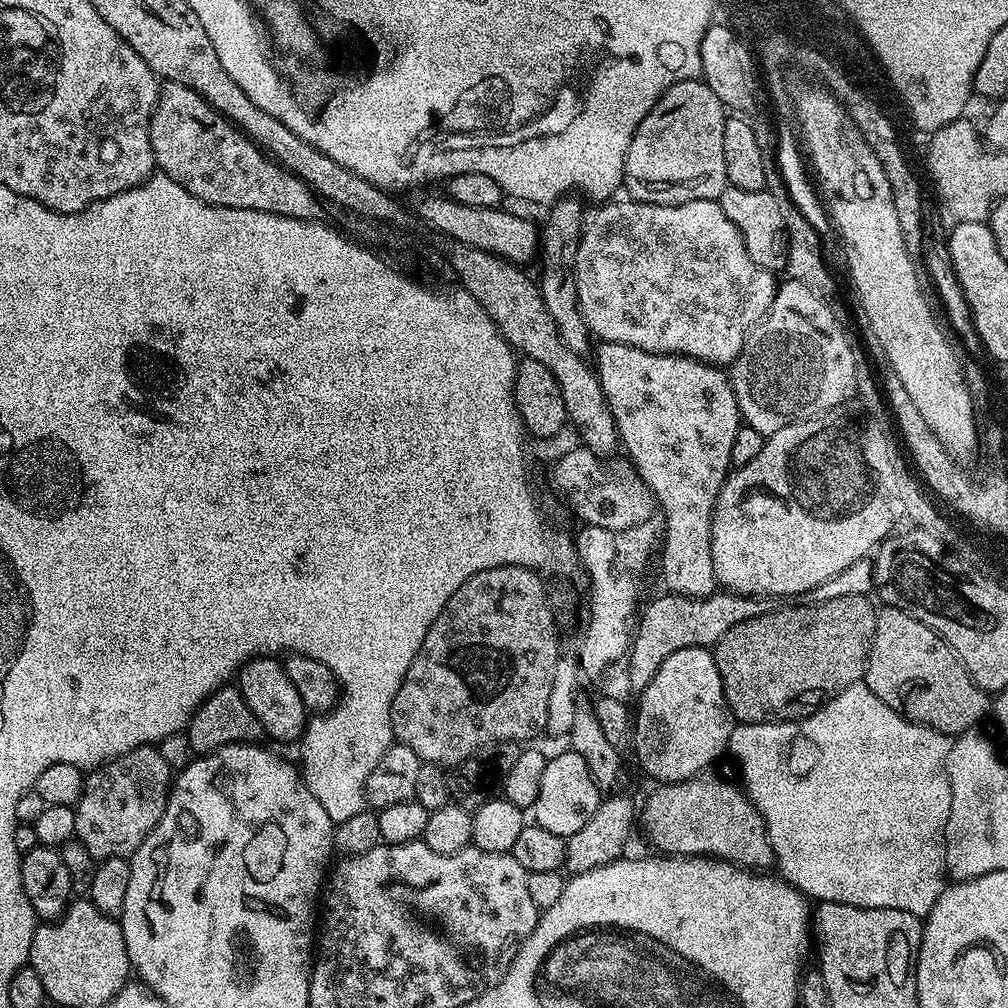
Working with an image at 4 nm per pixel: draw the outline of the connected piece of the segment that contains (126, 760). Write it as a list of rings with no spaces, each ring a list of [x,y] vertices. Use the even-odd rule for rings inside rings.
[[[159,747],[135,748],[93,768],[84,777],[84,789],[76,810],[75,839],[90,850],[96,861],[131,858],[154,830],[168,805],[173,769],[162,758]]]

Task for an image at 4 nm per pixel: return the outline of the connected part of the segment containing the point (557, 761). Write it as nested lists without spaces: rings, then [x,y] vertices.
[[[565,750],[549,759],[546,770],[542,773],[542,787],[538,790],[538,798],[532,803],[530,816],[535,824],[542,826],[542,830],[550,830],[550,834],[567,838],[578,834],[578,830],[582,830],[582,826],[590,822],[601,799],[601,789],[596,787],[582,754]]]

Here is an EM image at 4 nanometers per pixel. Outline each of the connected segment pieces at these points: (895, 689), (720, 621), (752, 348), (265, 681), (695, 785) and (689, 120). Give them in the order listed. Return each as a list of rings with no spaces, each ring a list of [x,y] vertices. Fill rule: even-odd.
[[[884,606],[876,613],[874,638],[870,646],[868,664],[864,667],[863,683],[899,716],[905,716],[913,724],[924,724],[928,728],[943,732],[949,738],[955,738],[962,732],[973,731],[979,725],[976,723],[990,712],[989,697],[984,689],[972,681],[966,666],[962,666],[952,647],[933,628],[897,608]]]
[[[725,590],[702,599],[675,594],[663,595],[652,601],[645,611],[641,611],[633,631],[633,642],[626,657],[626,665],[628,664],[628,682],[636,694],[644,692],[659,666],[670,654],[686,648],[713,647],[721,635],[738,622],[758,617],[772,608],[769,599],[741,596]]]
[[[785,279],[783,283],[776,289],[776,297],[770,306],[770,310],[764,315],[763,320],[748,333],[748,337],[744,340],[742,350],[738,354],[738,358],[730,365],[730,379],[732,389],[736,395],[736,401],[740,407],[740,415],[743,423],[747,427],[753,428],[762,434],[765,438],[772,436],[778,430],[782,430],[782,426],[790,426],[797,424],[799,420],[810,420],[814,416],[823,416],[825,412],[831,412],[839,409],[840,404],[844,404],[848,399],[856,396],[856,379],[854,378],[854,362],[858,359],[857,353],[852,353],[852,344],[848,341],[848,336],[844,333],[842,325],[836,321],[836,316],[832,313],[833,309],[826,303],[822,302],[822,298],[818,298],[818,294],[814,294],[814,290],[810,290],[807,286],[802,286],[802,282],[797,280]]]
[[[256,656],[243,664],[238,673],[238,687],[242,698],[246,698],[246,706],[254,710],[254,718],[262,722],[265,737],[269,741],[281,740],[288,744],[303,734],[310,713],[302,698],[298,698],[298,690],[294,690],[290,678],[286,678],[283,663],[276,656]]]
[[[701,774],[691,776],[679,784],[660,784],[644,800],[644,809],[639,809],[638,824],[644,827],[644,836],[653,844],[657,853],[666,856],[707,856],[717,860],[726,860],[740,868],[749,870],[768,870],[773,867],[774,857],[764,819],[747,792],[739,783],[727,780],[724,776]]]
[[[703,79],[683,80],[668,87],[662,94],[662,98],[658,98],[658,102],[650,110],[650,114],[646,114],[646,118],[642,118],[642,122],[626,150],[623,187],[626,192],[628,188],[627,195],[631,199],[641,200],[647,204],[685,204],[695,200],[719,200],[722,190],[729,183],[726,178],[726,154],[722,154],[722,130],[724,129],[725,119],[726,109],[724,103],[716,97],[714,90],[710,90],[710,86],[704,84]]]

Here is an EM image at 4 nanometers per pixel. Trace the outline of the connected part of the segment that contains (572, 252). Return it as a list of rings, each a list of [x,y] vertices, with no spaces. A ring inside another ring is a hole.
[[[566,194],[557,201],[553,201],[547,209],[546,222],[540,228],[540,245],[538,254],[542,258],[542,276],[538,278],[540,293],[546,303],[550,316],[558,326],[559,336],[563,344],[571,352],[586,354],[591,351],[592,338],[585,320],[581,316],[580,307],[577,306],[577,284],[575,275],[576,258],[580,236],[583,232],[584,209],[576,200],[575,195]],[[589,350],[589,352],[587,352]]]

